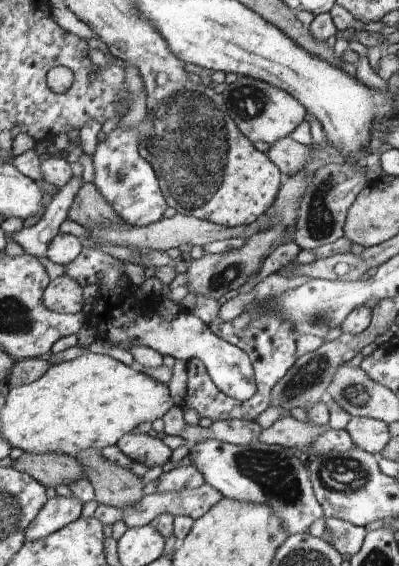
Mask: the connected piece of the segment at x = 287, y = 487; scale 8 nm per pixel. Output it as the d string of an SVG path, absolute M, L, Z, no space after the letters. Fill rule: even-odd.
M209 439L189 447L188 457L193 465L202 470L207 483L220 490L222 495L233 498L233 500L241 500L241 502L257 502L257 504L261 502L271 506L273 512L277 512L281 516L282 522L285 522L285 528L289 530L289 534L295 535L301 534L301 532L309 532L313 522L317 522L317 518L321 518L324 514L324 509L320 505L314 490L310 471L305 468L301 458L297 456L297 450L297 448L269 445L260 441L246 445L236 445L221 442L221 440Z

